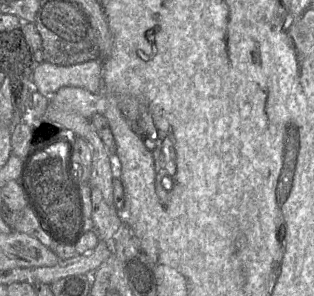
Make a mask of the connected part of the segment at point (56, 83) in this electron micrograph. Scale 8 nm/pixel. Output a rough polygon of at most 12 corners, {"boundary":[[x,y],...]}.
{"boundary":[[42,61],[33,89],[50,97],[63,87],[98,92],[102,62]]}

